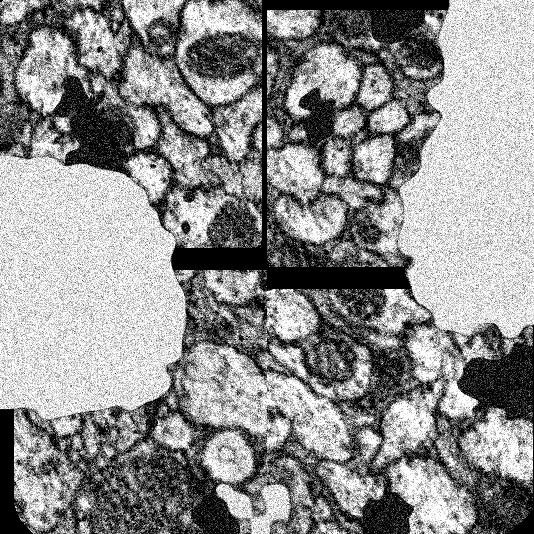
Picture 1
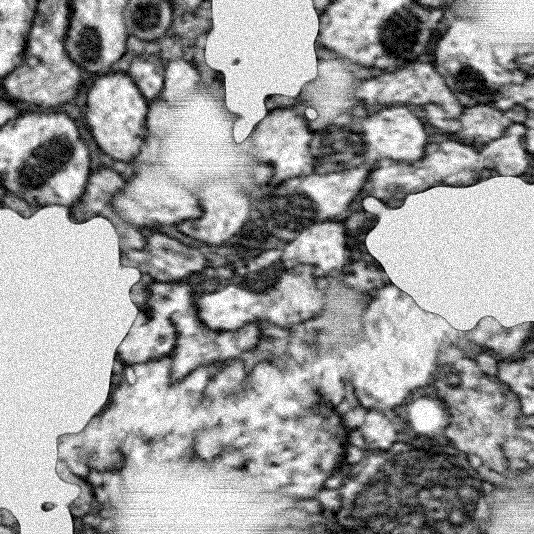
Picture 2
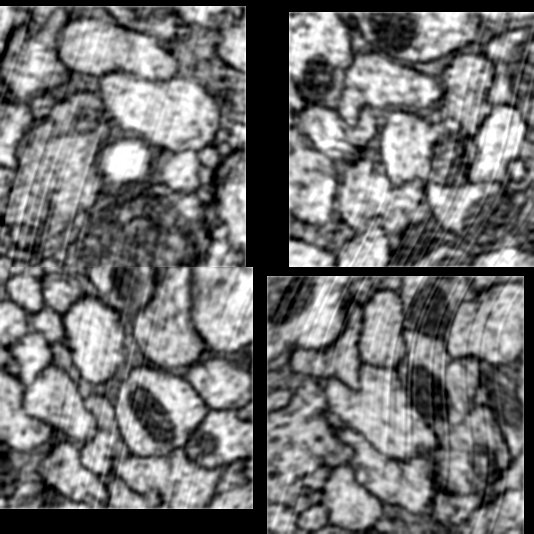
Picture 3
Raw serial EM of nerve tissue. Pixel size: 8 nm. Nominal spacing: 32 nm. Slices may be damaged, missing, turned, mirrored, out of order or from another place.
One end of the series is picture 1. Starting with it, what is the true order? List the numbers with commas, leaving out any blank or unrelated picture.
1, 3, 2

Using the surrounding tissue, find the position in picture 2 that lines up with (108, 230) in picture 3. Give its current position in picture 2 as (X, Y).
(448, 474)

